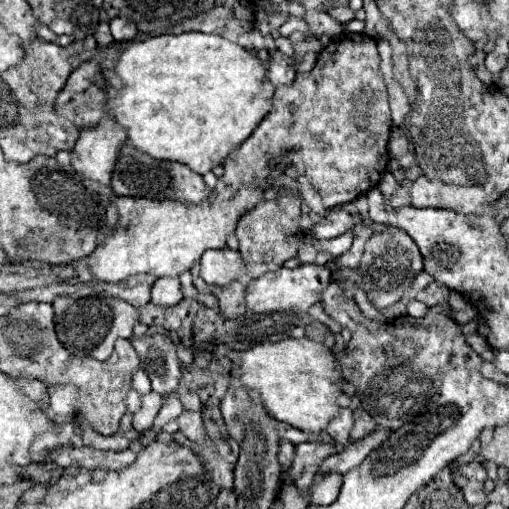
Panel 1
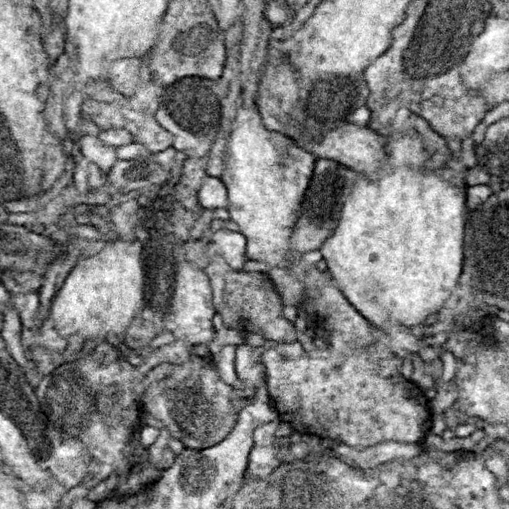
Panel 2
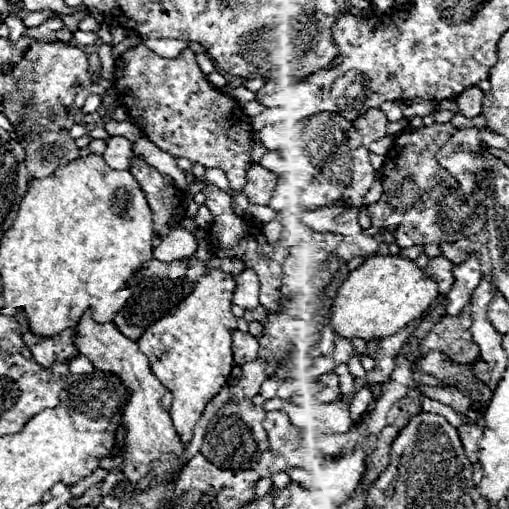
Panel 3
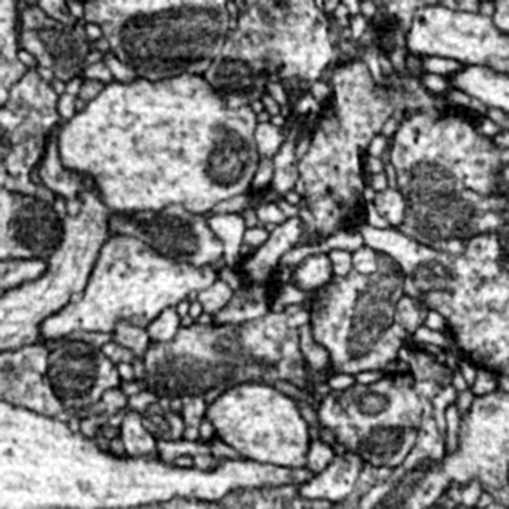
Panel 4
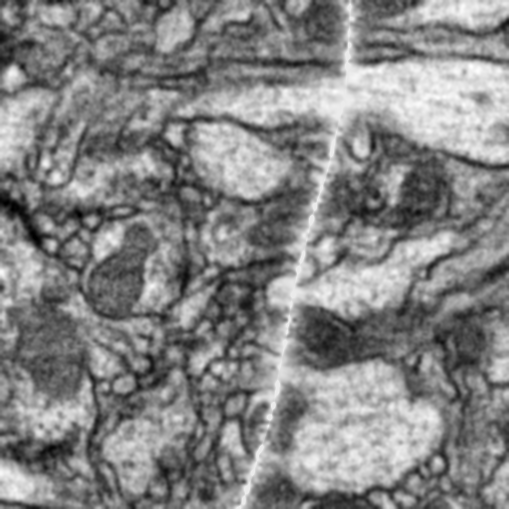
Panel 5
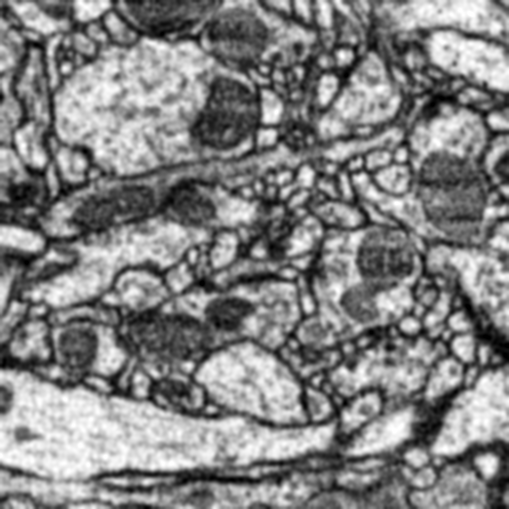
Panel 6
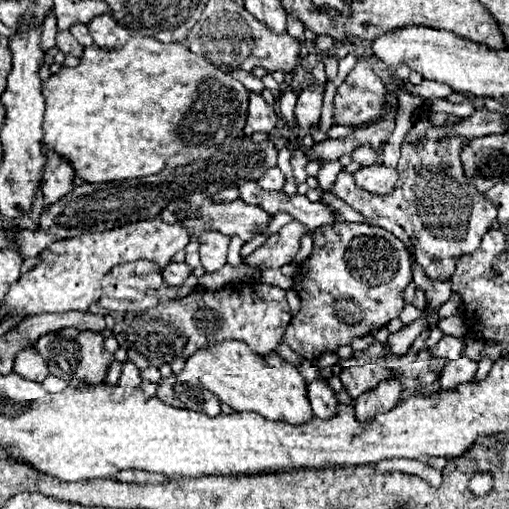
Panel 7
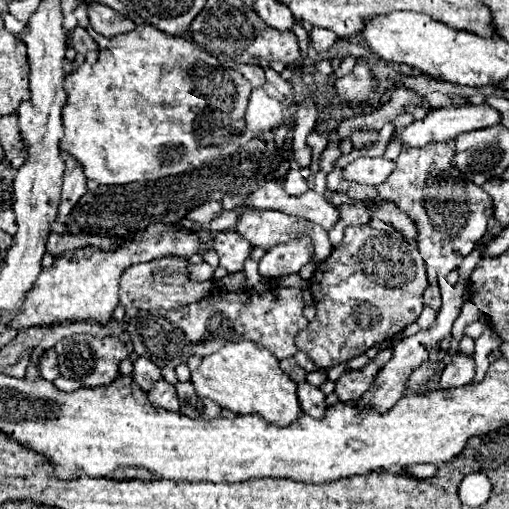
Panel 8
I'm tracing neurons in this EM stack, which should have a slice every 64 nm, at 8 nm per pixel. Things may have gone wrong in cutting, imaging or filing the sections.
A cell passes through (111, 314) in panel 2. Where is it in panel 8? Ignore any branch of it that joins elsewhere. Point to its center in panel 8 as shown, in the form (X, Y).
(246, 379)

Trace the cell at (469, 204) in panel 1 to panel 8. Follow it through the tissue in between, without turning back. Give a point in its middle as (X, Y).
(365, 171)

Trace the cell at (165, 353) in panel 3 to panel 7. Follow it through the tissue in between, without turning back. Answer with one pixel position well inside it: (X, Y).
(70, 271)

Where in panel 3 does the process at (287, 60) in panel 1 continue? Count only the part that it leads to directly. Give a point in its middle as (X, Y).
(119, 153)

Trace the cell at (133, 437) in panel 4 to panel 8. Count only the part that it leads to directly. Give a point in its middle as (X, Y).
(145, 372)

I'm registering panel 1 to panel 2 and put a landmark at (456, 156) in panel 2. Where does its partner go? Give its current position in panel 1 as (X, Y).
(86, 57)

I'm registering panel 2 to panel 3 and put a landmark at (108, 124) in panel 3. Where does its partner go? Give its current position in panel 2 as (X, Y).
(413, 358)

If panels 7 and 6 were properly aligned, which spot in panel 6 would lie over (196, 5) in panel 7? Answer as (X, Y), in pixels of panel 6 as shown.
(207, 4)

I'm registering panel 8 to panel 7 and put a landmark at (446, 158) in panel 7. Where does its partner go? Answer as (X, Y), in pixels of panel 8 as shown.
(448, 149)

